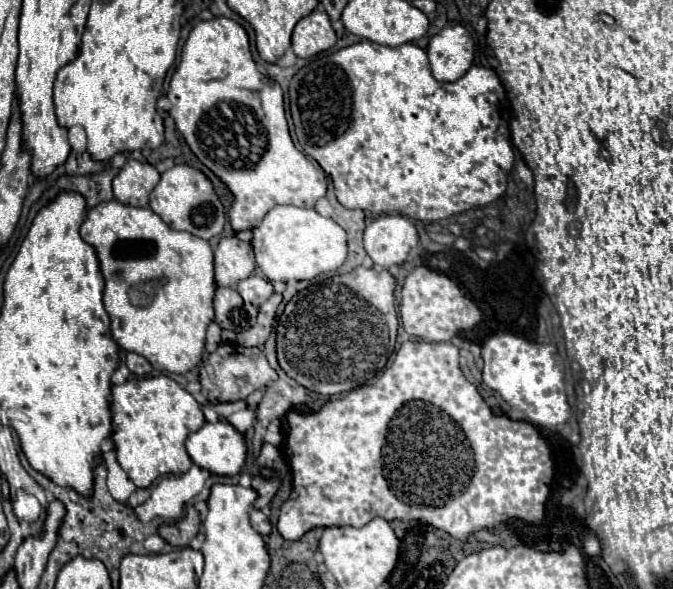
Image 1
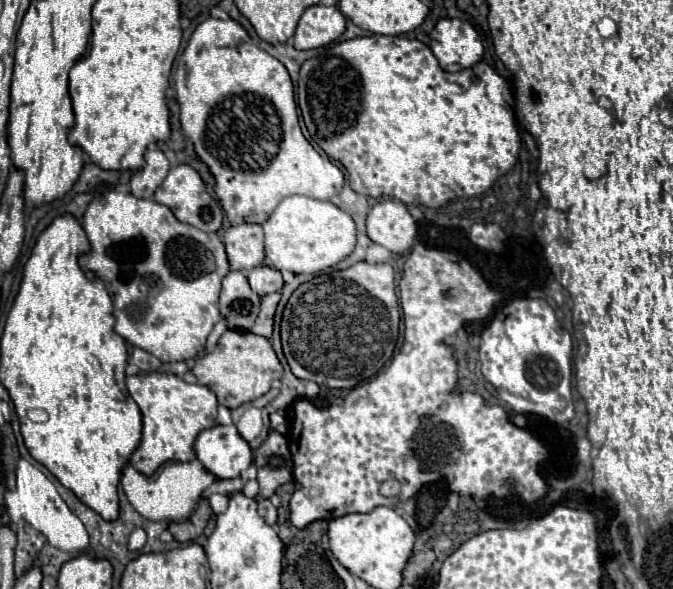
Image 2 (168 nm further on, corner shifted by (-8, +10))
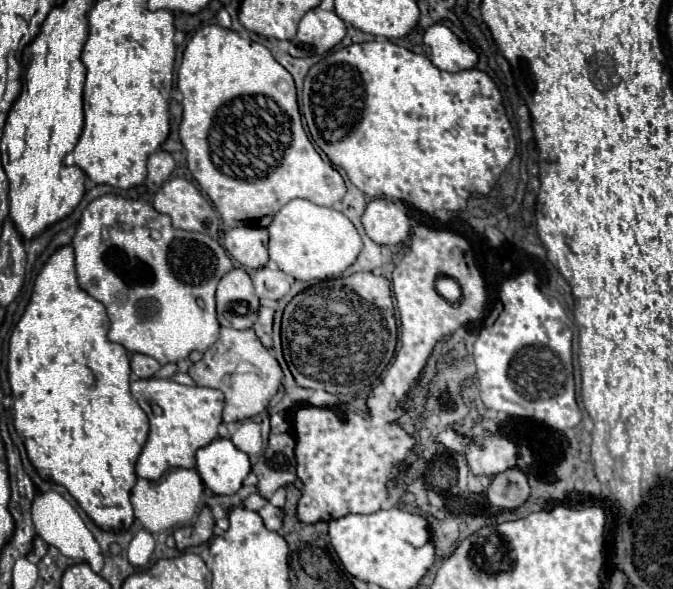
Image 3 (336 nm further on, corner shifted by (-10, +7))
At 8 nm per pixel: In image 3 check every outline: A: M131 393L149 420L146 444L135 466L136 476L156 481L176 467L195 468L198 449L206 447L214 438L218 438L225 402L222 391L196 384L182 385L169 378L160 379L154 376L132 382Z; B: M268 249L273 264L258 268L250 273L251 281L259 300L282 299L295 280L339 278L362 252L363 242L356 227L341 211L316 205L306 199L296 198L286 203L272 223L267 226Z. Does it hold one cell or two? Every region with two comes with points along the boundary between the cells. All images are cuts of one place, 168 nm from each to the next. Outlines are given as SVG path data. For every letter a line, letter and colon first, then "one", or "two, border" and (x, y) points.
A: one
B: two, border (271, 264), (279, 268), (287, 276), (290, 288)

